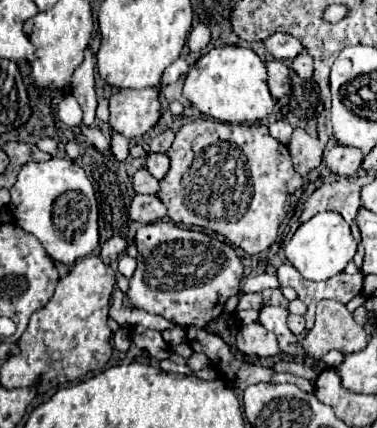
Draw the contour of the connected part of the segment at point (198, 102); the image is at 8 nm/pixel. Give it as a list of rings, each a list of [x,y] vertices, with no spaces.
[[[235,44],[219,46],[203,54],[185,76],[183,96],[205,116],[233,122],[233,124],[255,124],[265,120],[273,112],[273,98],[267,88],[265,62],[251,50]]]

